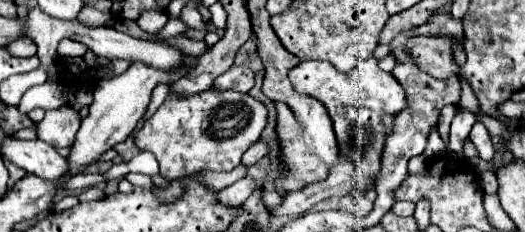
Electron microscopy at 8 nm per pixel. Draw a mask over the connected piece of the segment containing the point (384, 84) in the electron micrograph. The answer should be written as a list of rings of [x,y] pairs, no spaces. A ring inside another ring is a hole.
[[[367,58],[361,64],[357,64],[353,70],[339,72],[327,60],[305,60],[299,62],[289,72],[289,80],[299,94],[317,98],[327,108],[335,126],[341,158],[353,160],[353,156],[361,156],[367,162],[369,168],[363,170],[363,178],[359,180],[359,184],[367,184],[367,186],[373,184],[375,174],[379,172],[379,160],[385,144],[381,116],[387,112],[397,114],[405,106],[405,92],[401,84],[391,72],[381,70],[377,62],[379,62],[377,58]],[[365,124],[369,124],[369,128],[365,128]]]

